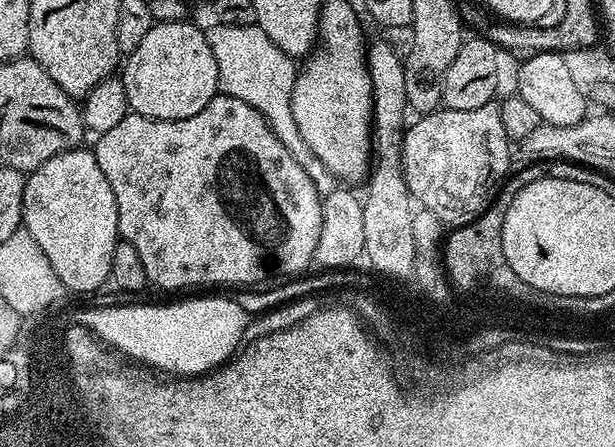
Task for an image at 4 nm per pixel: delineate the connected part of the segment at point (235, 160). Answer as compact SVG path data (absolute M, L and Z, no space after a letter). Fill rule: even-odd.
M217 95L197 115L189 115L189 119L180 121L158 121L143 117L139 113L128 112L117 127L98 134L94 138L93 152L97 159L97 167L105 171L105 179L109 179L109 187L113 187L113 199L117 199L117 223L122 240L133 243L137 247L137 255L141 255L141 264L145 267L145 275L152 286L159 289L187 289L190 285L239 285L235 287L251 287L254 281L263 281L276 265L283 273L299 275L307 264L314 262L317 251L318 236L322 229L323 197L305 169L289 151L285 151L285 143L273 135L273 131L257 110L249 107L249 103L241 103L241 99Z

